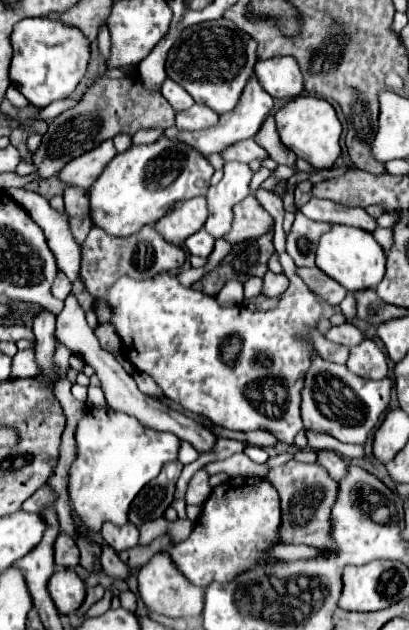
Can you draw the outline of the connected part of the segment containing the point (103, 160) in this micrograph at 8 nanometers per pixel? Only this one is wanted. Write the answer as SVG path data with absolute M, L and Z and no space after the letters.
M105 140L105 144L99 144L89 154L83 154L81 158L67 162L61 168L61 174L57 174L57 178L67 186L87 190L99 178L99 174L115 154L117 150L113 146L113 140Z

